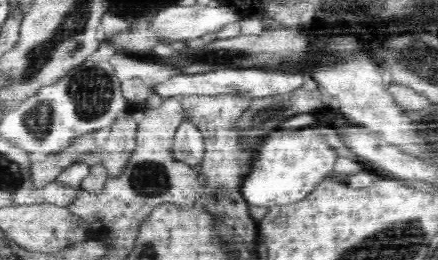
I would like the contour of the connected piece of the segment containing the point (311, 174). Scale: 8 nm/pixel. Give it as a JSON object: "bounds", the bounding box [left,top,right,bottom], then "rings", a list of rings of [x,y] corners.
{"bounds":[242,128,337,207],"rings":[[[299,128],[293,132],[275,130],[265,138],[265,142],[261,142],[261,150],[258,150],[249,174],[242,181],[243,196],[249,205],[269,207],[299,202],[333,170],[337,152],[325,144],[319,130],[311,130],[313,128]]]}

